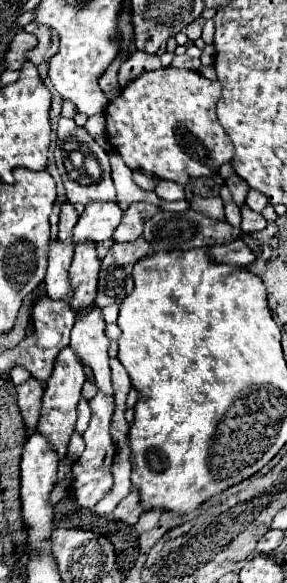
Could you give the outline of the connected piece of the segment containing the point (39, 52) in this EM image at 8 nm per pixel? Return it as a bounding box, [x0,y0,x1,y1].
[23,23,59,65]

